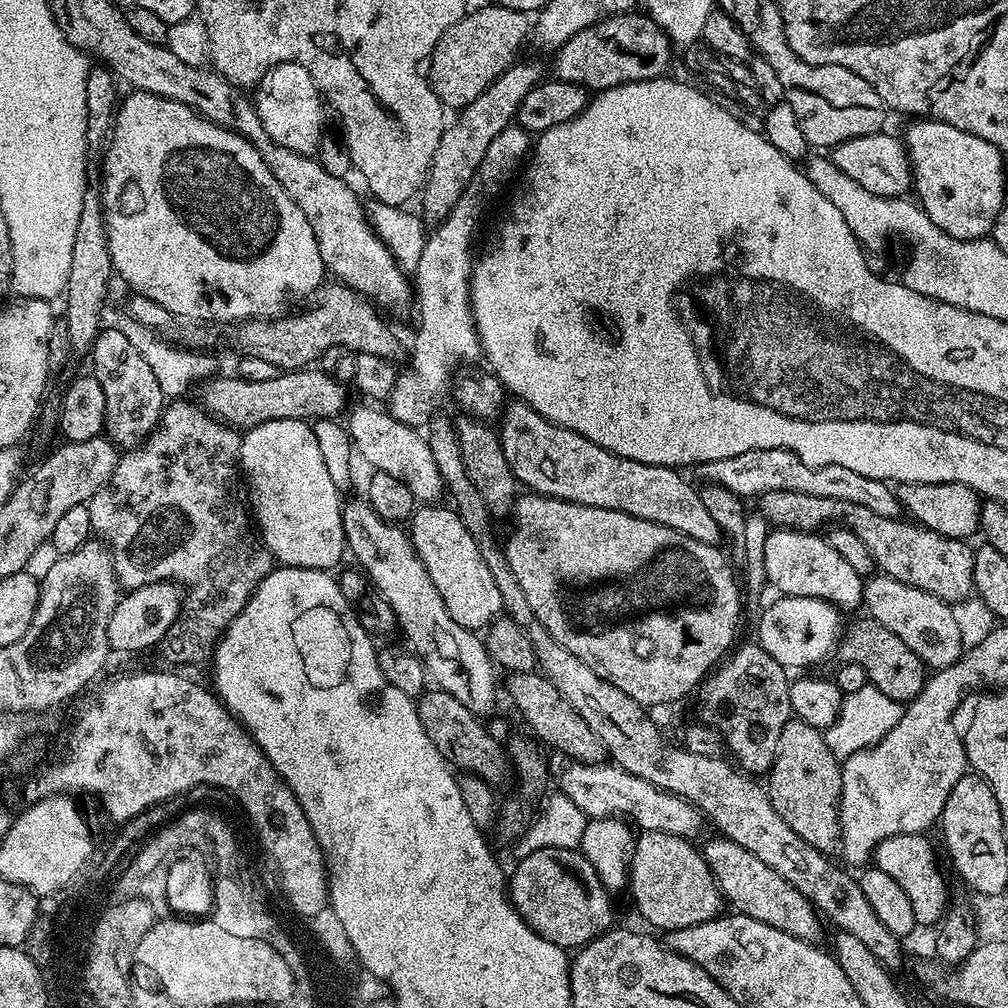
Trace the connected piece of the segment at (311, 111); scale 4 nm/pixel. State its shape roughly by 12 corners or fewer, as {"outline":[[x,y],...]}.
{"outline":[[275,64],[255,85],[266,134],[315,157],[325,131],[314,78]]}

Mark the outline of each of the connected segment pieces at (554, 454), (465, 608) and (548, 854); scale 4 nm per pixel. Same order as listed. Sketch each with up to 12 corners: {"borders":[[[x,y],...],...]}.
{"borders":[[[522,400],[498,420],[525,489],[719,545],[676,468],[622,458]],[[451,507],[406,531],[450,618],[487,629],[502,594]],[[575,848],[525,852],[508,899],[546,942],[579,950],[612,900]]]}

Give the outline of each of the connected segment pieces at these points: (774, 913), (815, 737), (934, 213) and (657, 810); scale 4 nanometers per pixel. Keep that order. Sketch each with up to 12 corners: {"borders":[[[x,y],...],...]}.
{"borders":[[[715,838],[702,844],[721,897],[794,938],[821,913],[782,874]],[[793,718],[766,791],[819,852],[842,840],[841,761]],[[916,118],[914,196],[946,234],[982,240],[1006,202],[1005,153]],[[568,762],[559,791],[589,818],[696,838],[704,816],[614,763]]]}

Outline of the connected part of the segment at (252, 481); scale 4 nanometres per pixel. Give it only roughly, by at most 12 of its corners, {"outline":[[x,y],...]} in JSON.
{"outline":[[307,420],[240,441],[250,512],[273,561],[346,556],[341,489]]}

